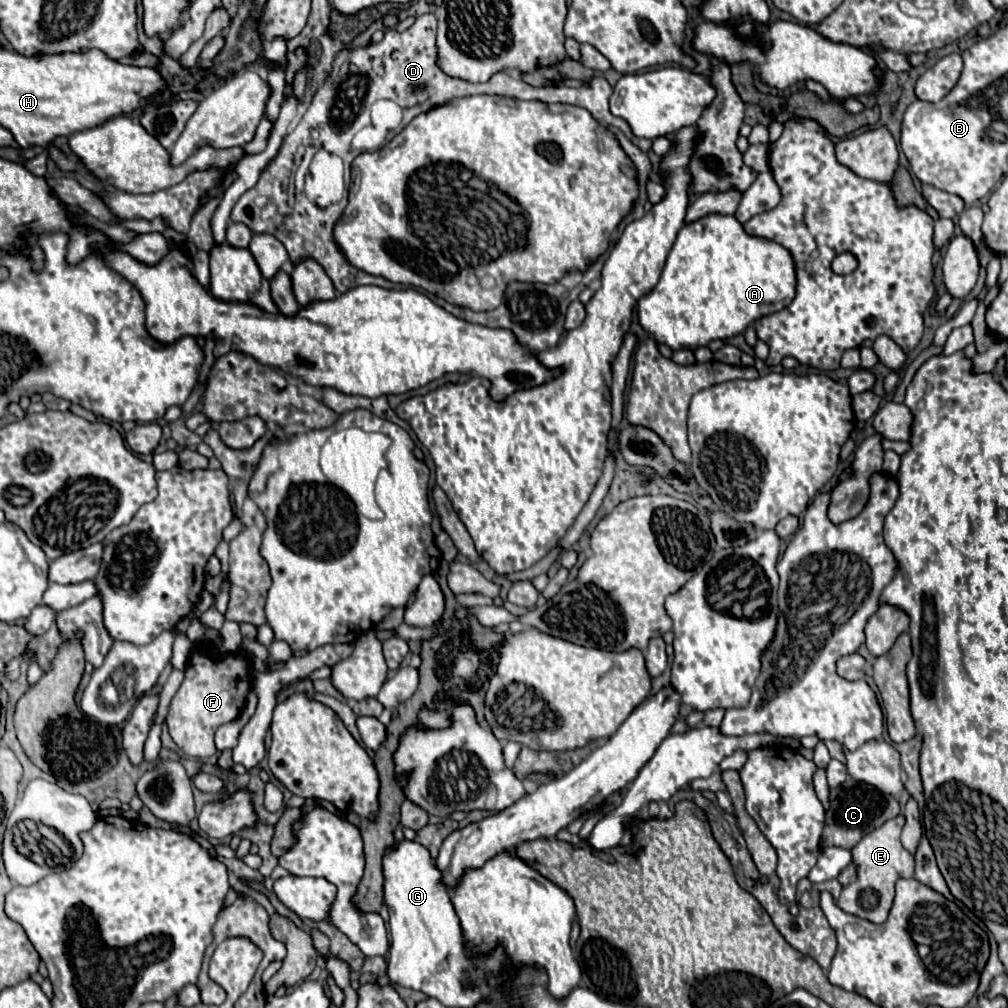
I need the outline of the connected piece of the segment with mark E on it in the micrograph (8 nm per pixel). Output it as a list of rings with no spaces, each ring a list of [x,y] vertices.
[[[899,814],[897,818],[887,820],[883,826],[879,826],[873,832],[869,832],[867,836],[863,836],[863,840],[851,850],[853,860],[859,866],[859,878],[855,882],[843,886],[841,898],[837,900],[841,910],[845,910],[847,914],[865,918],[873,924],[883,924],[887,920],[893,898],[895,898],[895,882],[899,880],[899,872],[903,878],[909,878],[909,876],[913,876],[913,866],[915,866],[913,854],[909,854],[901,846],[901,840],[899,840],[903,824],[905,824],[905,818],[903,818],[903,814]]]

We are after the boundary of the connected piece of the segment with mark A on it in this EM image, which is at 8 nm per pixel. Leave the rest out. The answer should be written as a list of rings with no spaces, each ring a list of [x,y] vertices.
[[[707,214],[681,228],[657,286],[637,300],[637,316],[643,330],[659,344],[667,344],[671,350],[695,350],[699,346],[707,346],[711,340],[725,340],[745,332],[745,328],[757,318],[787,308],[793,296],[795,264],[783,246],[749,236],[735,216]]]

